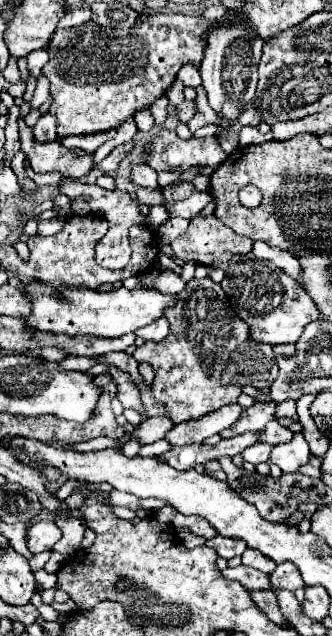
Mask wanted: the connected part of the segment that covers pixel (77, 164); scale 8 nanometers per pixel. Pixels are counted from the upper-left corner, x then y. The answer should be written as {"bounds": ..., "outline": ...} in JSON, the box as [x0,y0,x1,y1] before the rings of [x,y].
{"bounds":[18,118,92,178],"outline":[[[18,118],[20,124],[20,142],[24,154],[30,158],[30,164],[34,172],[50,172],[58,170],[66,178],[82,178],[90,172],[92,154],[80,152],[72,154],[68,148],[64,148],[60,142],[36,142],[32,138],[32,128],[26,126],[22,118]]]}

